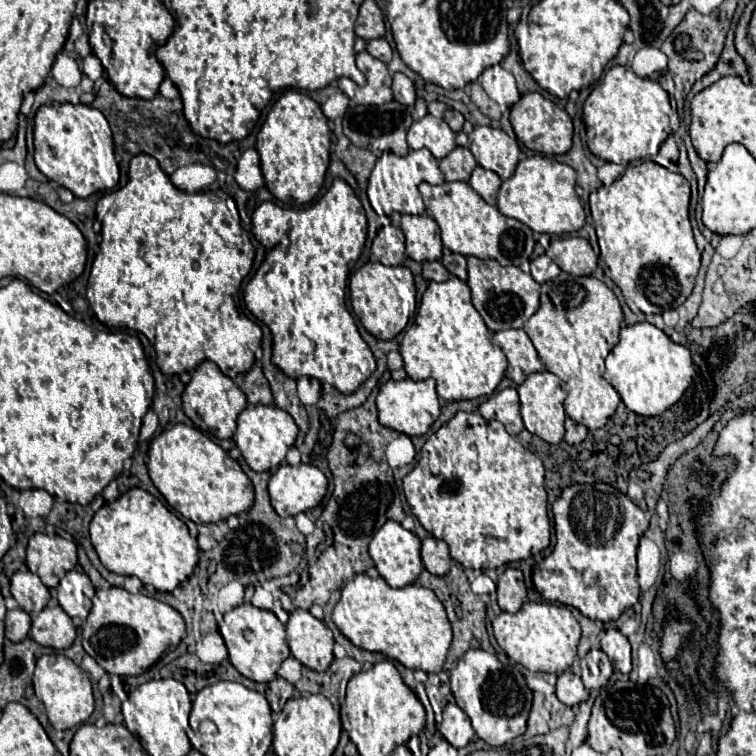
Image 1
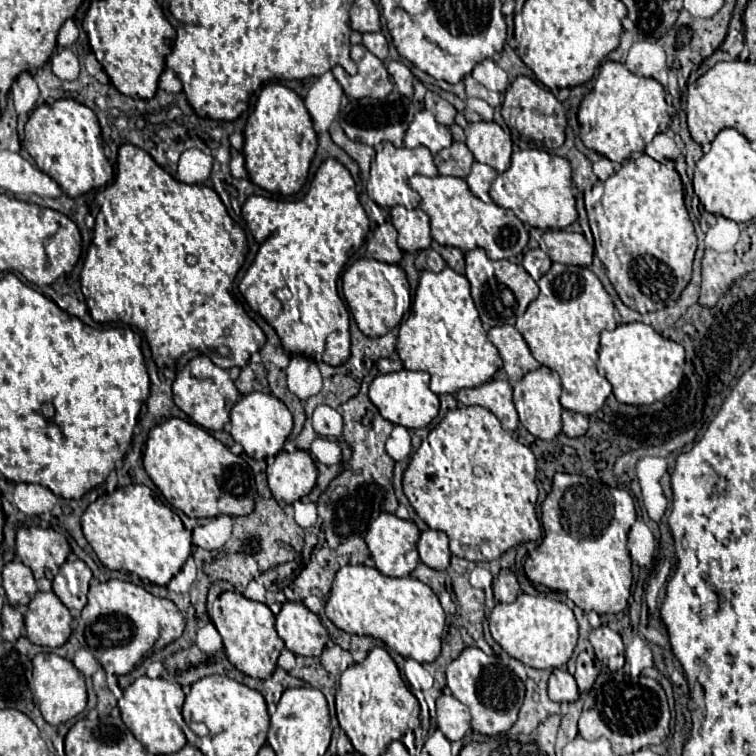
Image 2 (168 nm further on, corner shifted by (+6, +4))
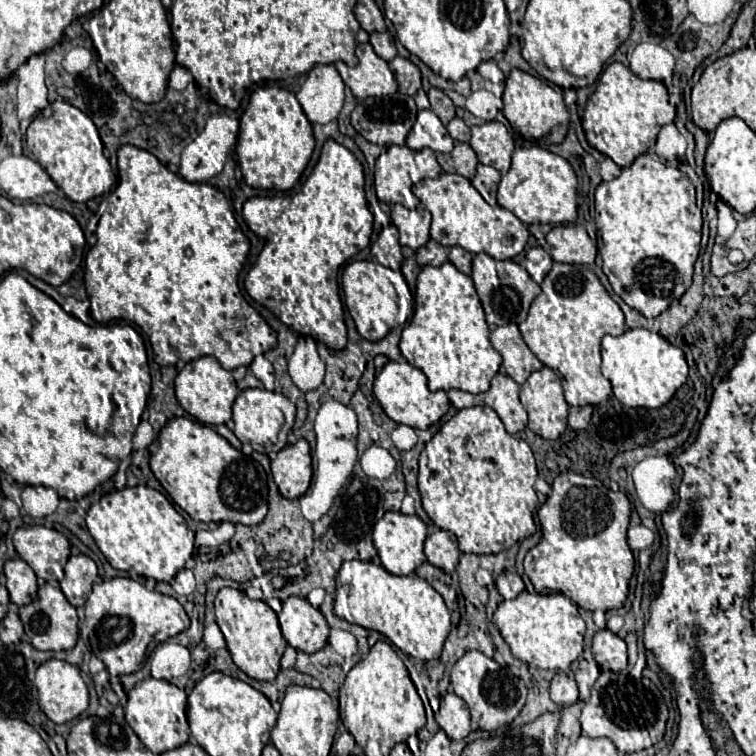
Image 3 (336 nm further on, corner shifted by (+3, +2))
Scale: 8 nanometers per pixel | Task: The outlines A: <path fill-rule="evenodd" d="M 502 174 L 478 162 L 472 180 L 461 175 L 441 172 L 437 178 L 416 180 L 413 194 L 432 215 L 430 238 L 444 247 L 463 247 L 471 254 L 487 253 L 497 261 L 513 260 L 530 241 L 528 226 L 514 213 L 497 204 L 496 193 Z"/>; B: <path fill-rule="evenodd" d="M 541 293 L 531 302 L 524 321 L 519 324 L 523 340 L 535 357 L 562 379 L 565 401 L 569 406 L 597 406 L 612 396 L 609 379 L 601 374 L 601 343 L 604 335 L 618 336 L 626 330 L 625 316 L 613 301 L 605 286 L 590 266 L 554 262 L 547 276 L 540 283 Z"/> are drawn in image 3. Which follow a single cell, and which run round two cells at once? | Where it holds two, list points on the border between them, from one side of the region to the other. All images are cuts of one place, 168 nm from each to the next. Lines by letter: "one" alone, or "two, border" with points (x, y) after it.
A: two, border (471, 180), (472, 186), (491, 205), (496, 204)
B: one

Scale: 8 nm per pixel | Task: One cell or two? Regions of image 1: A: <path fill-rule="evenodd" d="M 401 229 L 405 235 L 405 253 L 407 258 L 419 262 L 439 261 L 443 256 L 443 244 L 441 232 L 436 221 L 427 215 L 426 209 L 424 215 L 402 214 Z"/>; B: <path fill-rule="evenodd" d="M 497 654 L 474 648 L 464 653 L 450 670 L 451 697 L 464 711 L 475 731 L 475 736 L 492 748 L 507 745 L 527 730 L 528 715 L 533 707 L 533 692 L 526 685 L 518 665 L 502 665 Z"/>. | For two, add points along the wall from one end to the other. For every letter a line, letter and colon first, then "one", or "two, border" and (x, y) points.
A: one
B: one

